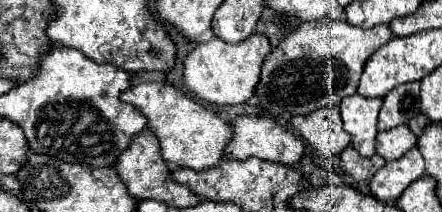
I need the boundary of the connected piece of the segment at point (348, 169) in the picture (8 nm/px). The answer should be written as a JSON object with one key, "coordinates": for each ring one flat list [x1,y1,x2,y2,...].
{"coordinates":[[347,146,341,152,341,168,345,174,349,174,355,182,359,180,371,180,375,176,375,172,385,164,385,160,381,156,371,156,371,158,361,158,357,154,357,150,353,150,351,146]]}

